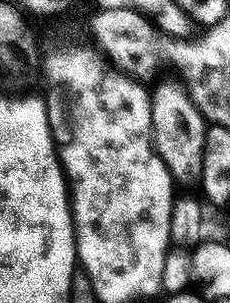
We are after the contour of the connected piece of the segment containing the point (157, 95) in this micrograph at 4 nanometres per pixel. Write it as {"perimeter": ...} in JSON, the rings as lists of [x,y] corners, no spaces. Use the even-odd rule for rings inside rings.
{"perimeter":[[[181,80],[162,81],[150,94],[150,131],[154,135],[154,149],[168,167],[175,182],[182,183],[189,177],[197,178],[202,172],[204,135],[207,120],[199,111]]]}

